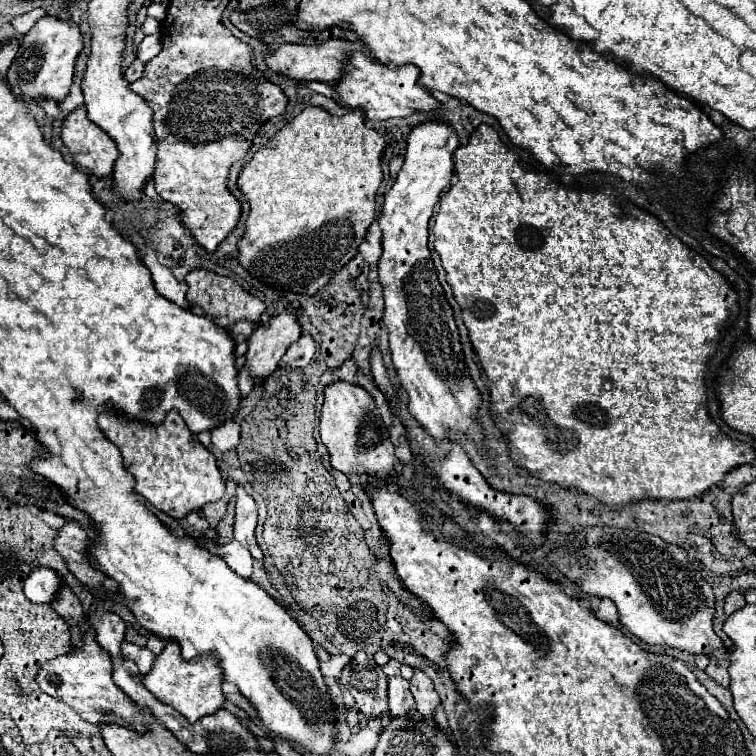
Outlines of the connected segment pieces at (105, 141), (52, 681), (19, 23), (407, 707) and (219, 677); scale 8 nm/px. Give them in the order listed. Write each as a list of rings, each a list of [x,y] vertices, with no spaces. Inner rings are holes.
[[[79,107],[65,117],[61,139],[77,165],[85,167],[95,177],[111,175],[119,149],[99,125],[87,119],[85,107]]]
[[[89,629],[83,635],[81,647],[71,647],[69,653],[45,661],[37,671],[37,677],[35,677],[37,685],[47,695],[67,703],[81,719],[85,719],[89,723],[117,721],[117,723],[141,733],[141,731],[145,731],[145,725],[139,717],[139,711],[137,711],[135,703],[127,695],[123,695],[123,691],[113,683],[111,655],[99,647],[95,636],[95,631]]]
[[[37,8],[35,11],[31,11],[31,13],[25,13],[25,15],[17,17],[17,19],[13,19],[11,25],[15,27],[15,31],[17,31],[19,35],[25,35],[25,33],[29,33],[29,29],[31,29],[43,15],[49,15],[49,13],[43,8]]]
[[[401,675],[389,677],[387,691],[389,691],[389,711],[391,711],[391,717],[409,715],[415,709],[415,699],[413,699],[413,695],[409,691],[409,681],[403,679]]]
[[[167,641],[161,655],[155,657],[153,667],[147,675],[143,675],[143,685],[165,705],[171,705],[175,711],[179,711],[189,723],[195,723],[197,719],[215,713],[223,703],[223,673],[215,659],[207,657],[207,663],[189,663],[181,657],[179,643]]]

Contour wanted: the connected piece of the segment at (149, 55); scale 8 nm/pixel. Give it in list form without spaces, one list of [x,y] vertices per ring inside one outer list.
[[[147,35],[147,37],[141,41],[141,45],[139,45],[139,55],[137,55],[137,59],[143,61],[143,63],[147,63],[147,61],[151,61],[153,57],[157,57],[157,55],[161,53],[161,49],[163,49],[163,45],[161,45],[161,35]]]

